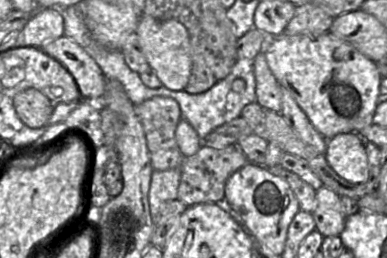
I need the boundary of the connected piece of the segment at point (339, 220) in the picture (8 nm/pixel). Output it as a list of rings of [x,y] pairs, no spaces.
[[[327,187],[316,191],[316,208],[312,212],[315,230],[323,237],[339,236],[345,228],[346,214],[340,196]]]

